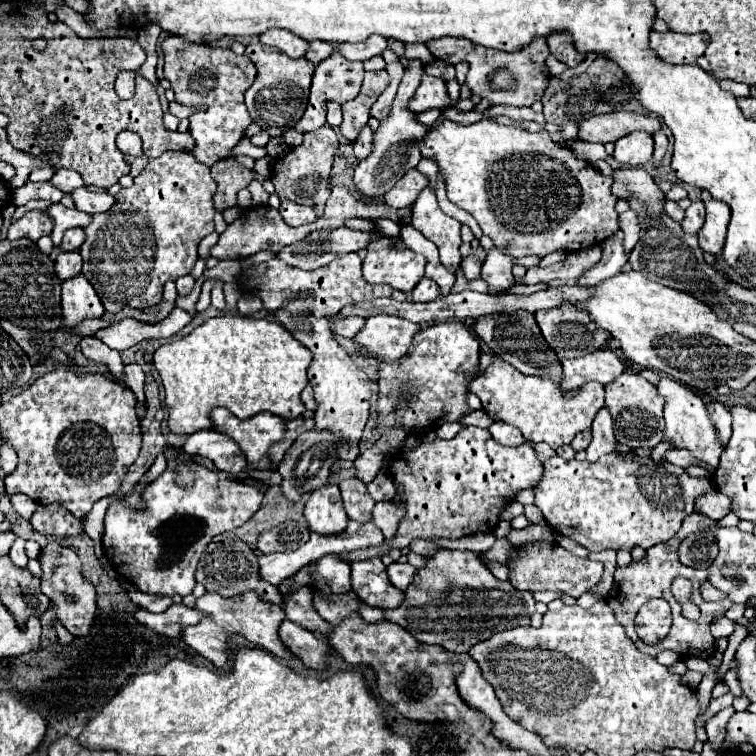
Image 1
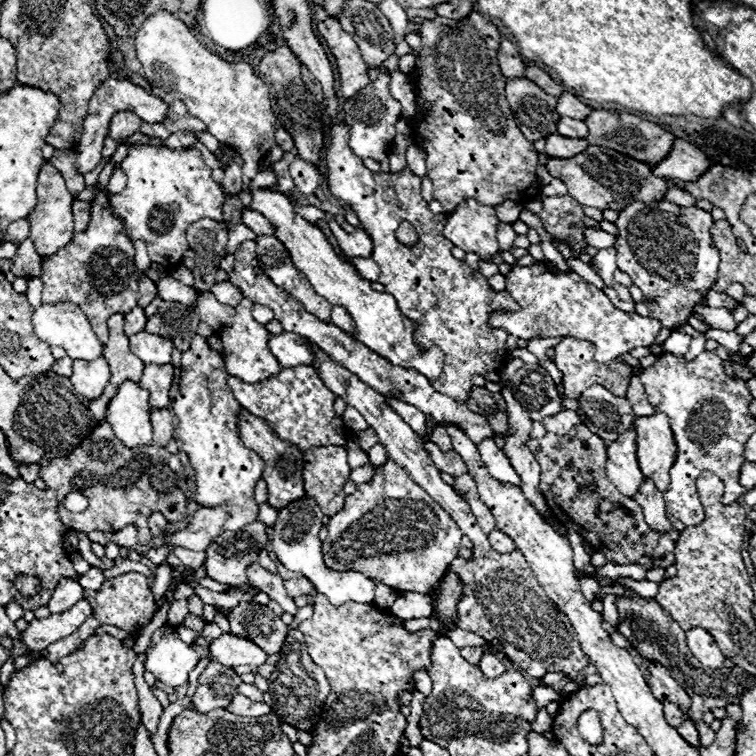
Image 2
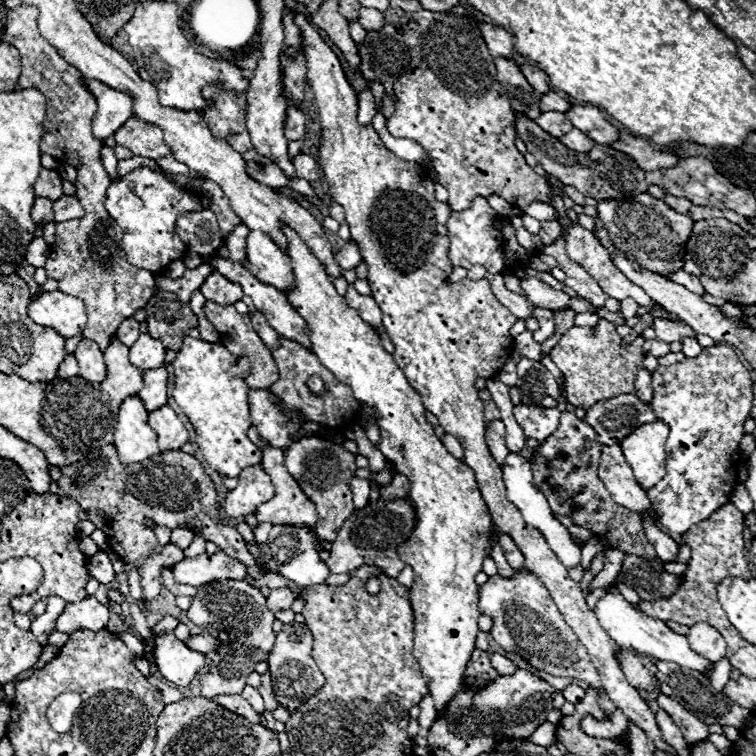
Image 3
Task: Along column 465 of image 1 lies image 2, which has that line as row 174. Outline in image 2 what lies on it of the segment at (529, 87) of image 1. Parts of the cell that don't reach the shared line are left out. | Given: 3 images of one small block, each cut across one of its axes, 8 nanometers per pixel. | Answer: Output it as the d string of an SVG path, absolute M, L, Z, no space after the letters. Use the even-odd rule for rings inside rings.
M44 164L38 174L38 204L30 212L30 238L34 242L34 248L38 254L54 254L62 246L66 246L72 240L74 234L74 216L72 216L72 194L68 192L60 170L56 170L52 164Z

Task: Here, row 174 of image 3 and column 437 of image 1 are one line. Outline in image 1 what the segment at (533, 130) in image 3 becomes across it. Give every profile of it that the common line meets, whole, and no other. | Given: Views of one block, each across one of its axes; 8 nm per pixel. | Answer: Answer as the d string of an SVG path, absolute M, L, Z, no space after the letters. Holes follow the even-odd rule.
M438 550L434 558L428 558L426 568L418 570L412 586L404 592L406 598L402 606L394 610L384 610L386 620L402 626L408 630L416 640L422 644L438 644L450 652L468 654L468 650L488 640L496 632L504 632L518 626L528 626L530 616L536 612L536 600L532 592L520 592L510 582L500 582L492 576L492 572L482 564L482 560L472 552L460 552L460 550Z

